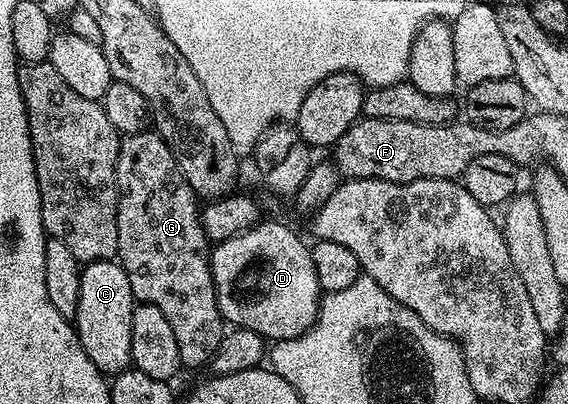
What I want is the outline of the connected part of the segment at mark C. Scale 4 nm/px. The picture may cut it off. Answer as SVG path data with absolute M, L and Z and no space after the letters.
M119 261L87 263L80 271L76 334L86 356L105 376L115 376L133 365L131 354L131 316L134 307L130 280Z

